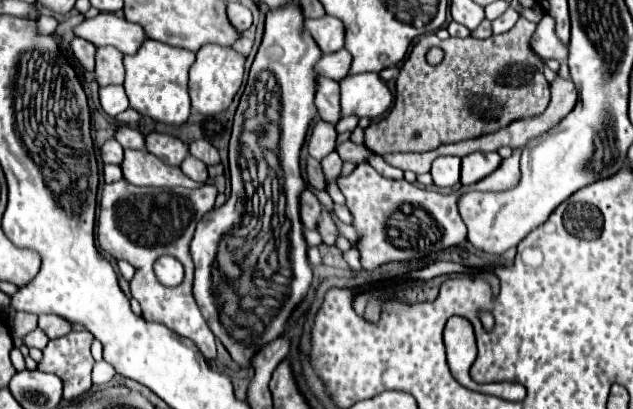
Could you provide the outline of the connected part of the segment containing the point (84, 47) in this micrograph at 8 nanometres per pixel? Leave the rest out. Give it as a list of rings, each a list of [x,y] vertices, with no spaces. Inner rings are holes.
[[[74,37],[70,41],[70,49],[74,53],[74,57],[80,61],[80,65],[88,71],[94,69],[94,55],[96,55],[96,47],[90,41],[82,41],[80,37]]]

